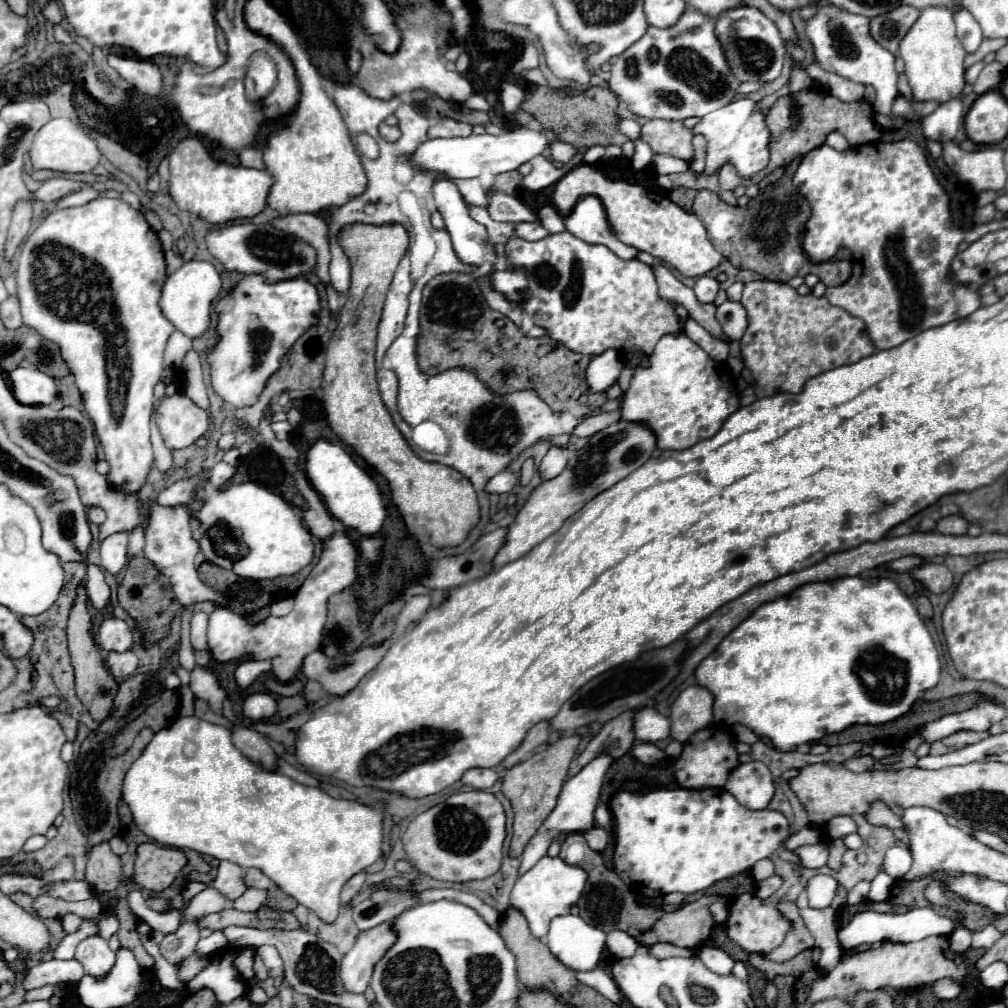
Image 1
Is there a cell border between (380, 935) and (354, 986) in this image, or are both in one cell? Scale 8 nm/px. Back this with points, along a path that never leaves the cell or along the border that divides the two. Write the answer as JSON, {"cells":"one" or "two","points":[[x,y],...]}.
{"cells":"one","points":[[352,983]]}

